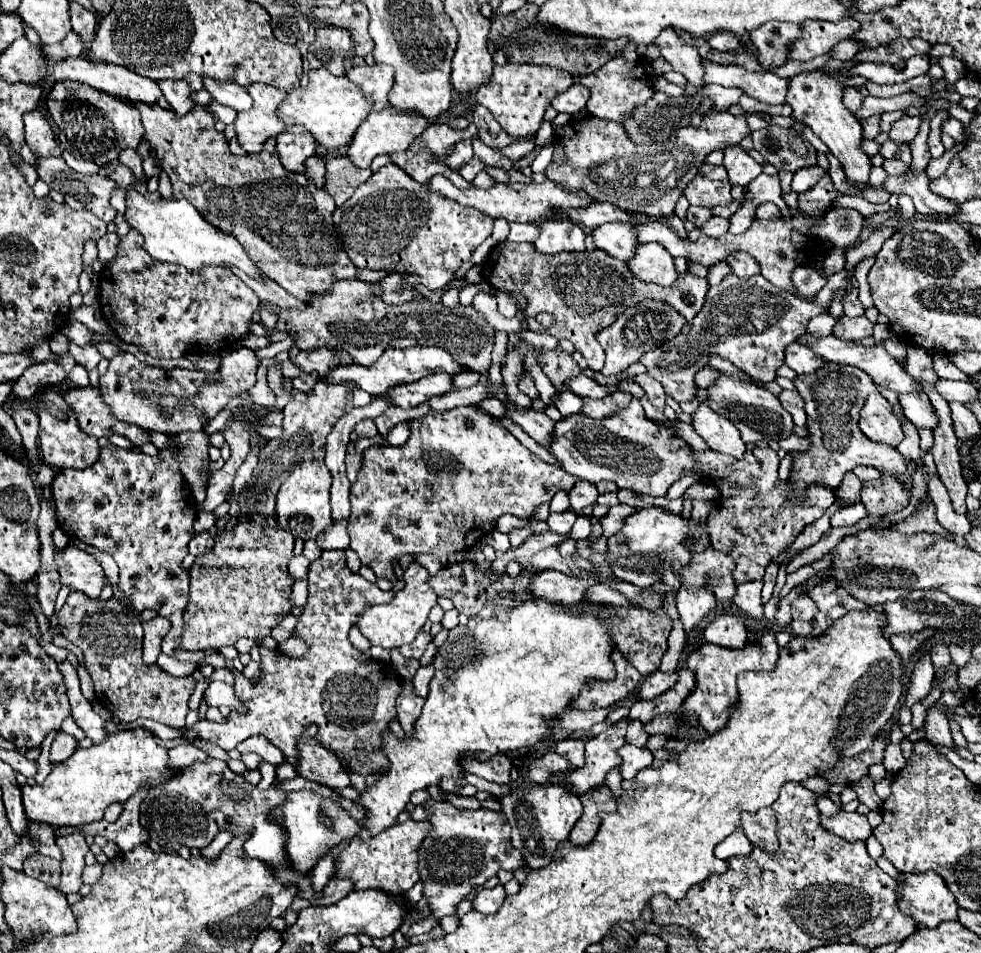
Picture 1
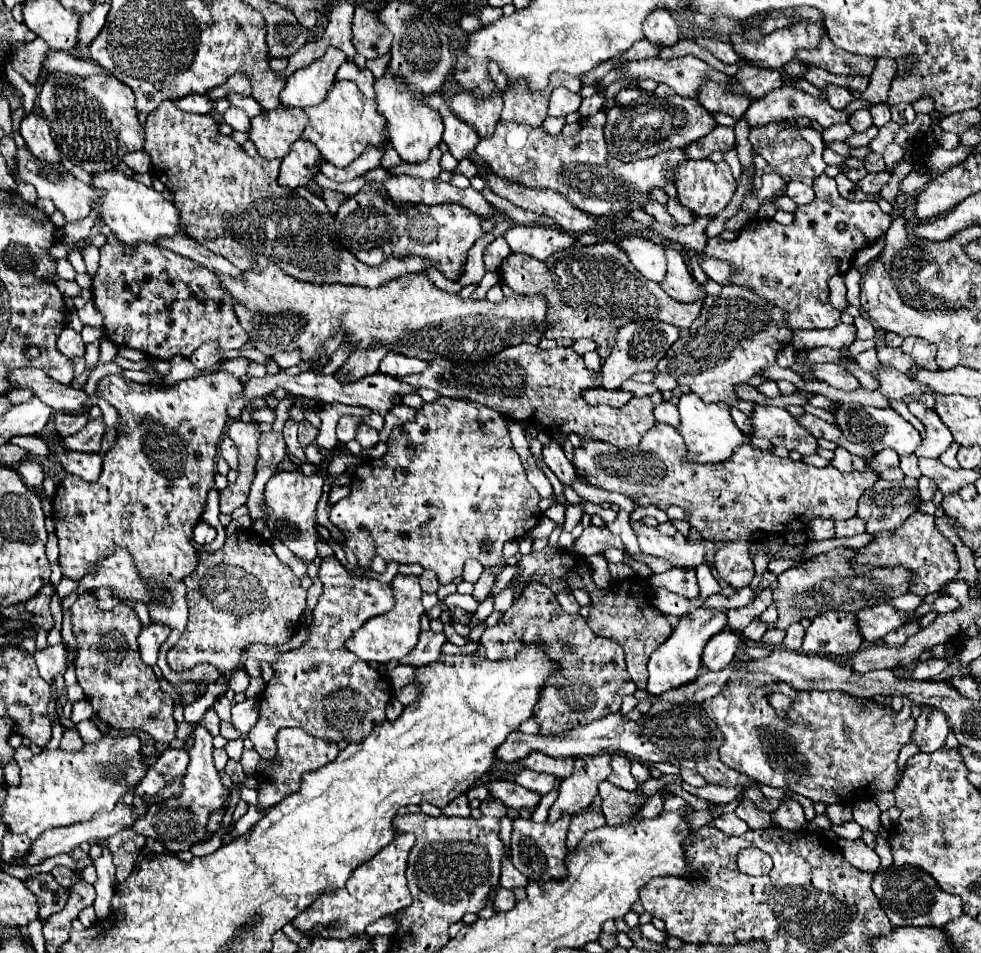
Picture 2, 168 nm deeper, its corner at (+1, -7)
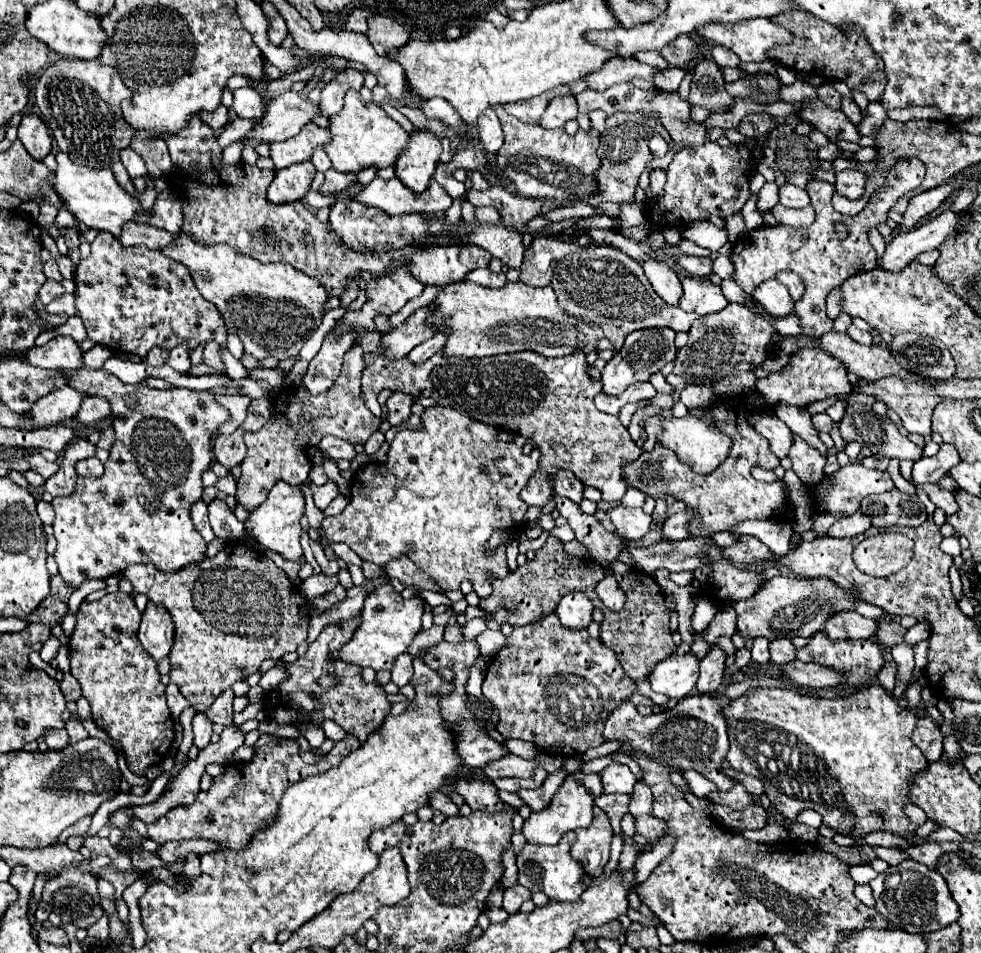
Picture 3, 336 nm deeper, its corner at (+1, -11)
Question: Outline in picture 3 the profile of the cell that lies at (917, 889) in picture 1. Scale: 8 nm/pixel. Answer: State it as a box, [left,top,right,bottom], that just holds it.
[870,860,960,934]

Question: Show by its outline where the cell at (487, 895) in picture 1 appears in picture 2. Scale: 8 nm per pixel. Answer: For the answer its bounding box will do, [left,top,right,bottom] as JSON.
[494,888,516,912]

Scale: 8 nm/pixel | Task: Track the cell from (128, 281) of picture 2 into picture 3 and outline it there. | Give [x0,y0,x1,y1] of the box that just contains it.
[74,232,228,358]

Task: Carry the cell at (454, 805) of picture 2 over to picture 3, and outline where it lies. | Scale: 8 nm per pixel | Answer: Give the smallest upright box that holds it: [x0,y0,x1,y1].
[428,792,458,816]

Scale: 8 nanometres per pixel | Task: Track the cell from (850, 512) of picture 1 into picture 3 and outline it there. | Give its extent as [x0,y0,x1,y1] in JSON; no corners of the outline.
[828,512,870,538]

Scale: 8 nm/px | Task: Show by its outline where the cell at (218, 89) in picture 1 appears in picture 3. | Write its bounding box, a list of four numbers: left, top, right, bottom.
[232,88,266,120]

